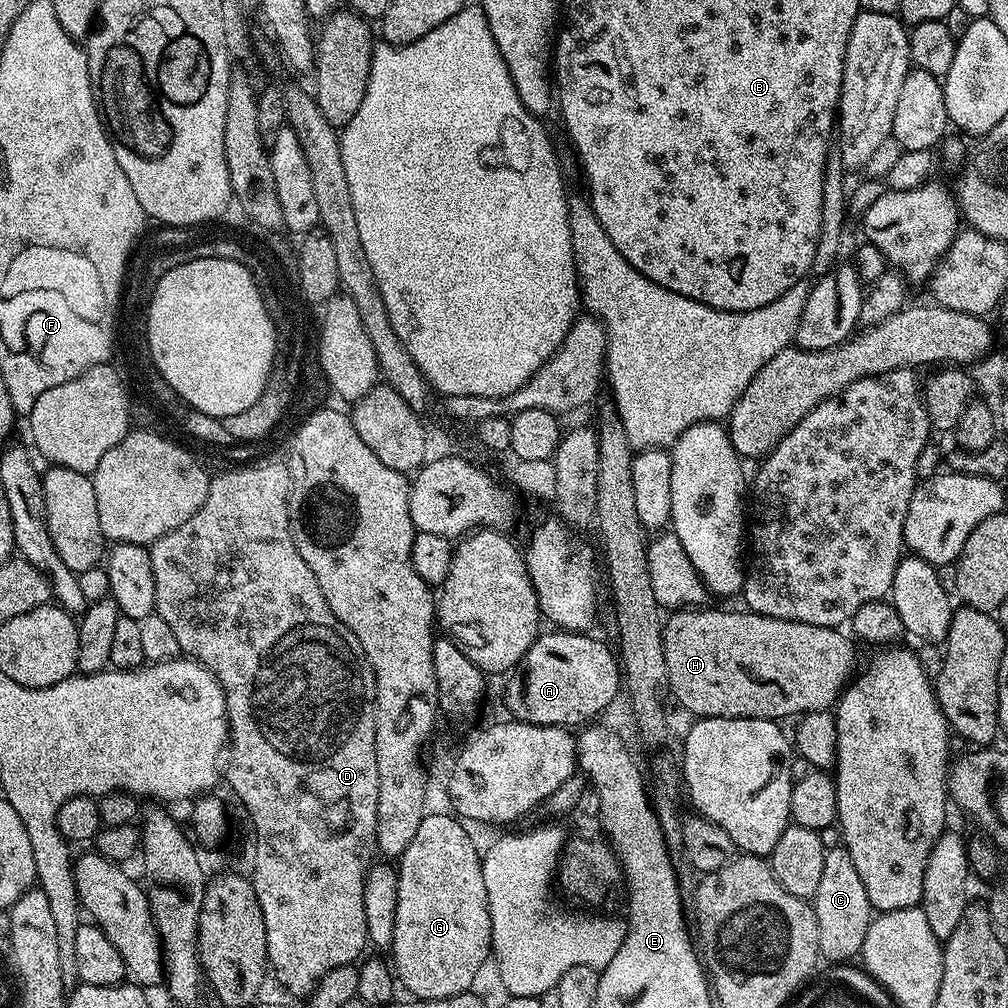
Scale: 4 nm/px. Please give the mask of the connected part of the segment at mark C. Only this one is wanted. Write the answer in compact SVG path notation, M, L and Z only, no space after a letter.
M842 846L829 847L826 851L826 863L822 865L822 878L814 907L818 918L821 957L825 961L833 960L836 966L855 961L864 951L866 930L874 919L874 909L870 898L866 898L866 886L862 886L862 878L858 878L858 870L854 870L850 854Z

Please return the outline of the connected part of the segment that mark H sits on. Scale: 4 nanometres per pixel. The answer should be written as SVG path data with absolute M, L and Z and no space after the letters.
M708 607L676 610L664 621L663 652L669 693L695 717L750 717L779 721L788 716L799 718L806 712L826 712L839 700L857 671L856 648L843 636L840 628L770 618L751 610L723 612L720 608Z

